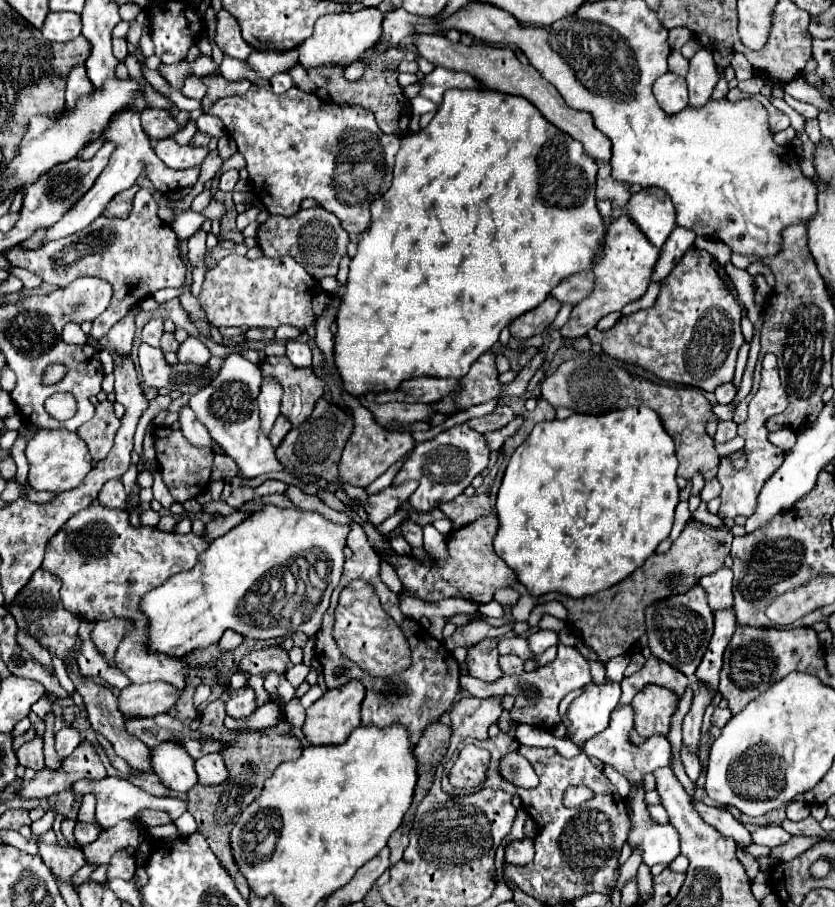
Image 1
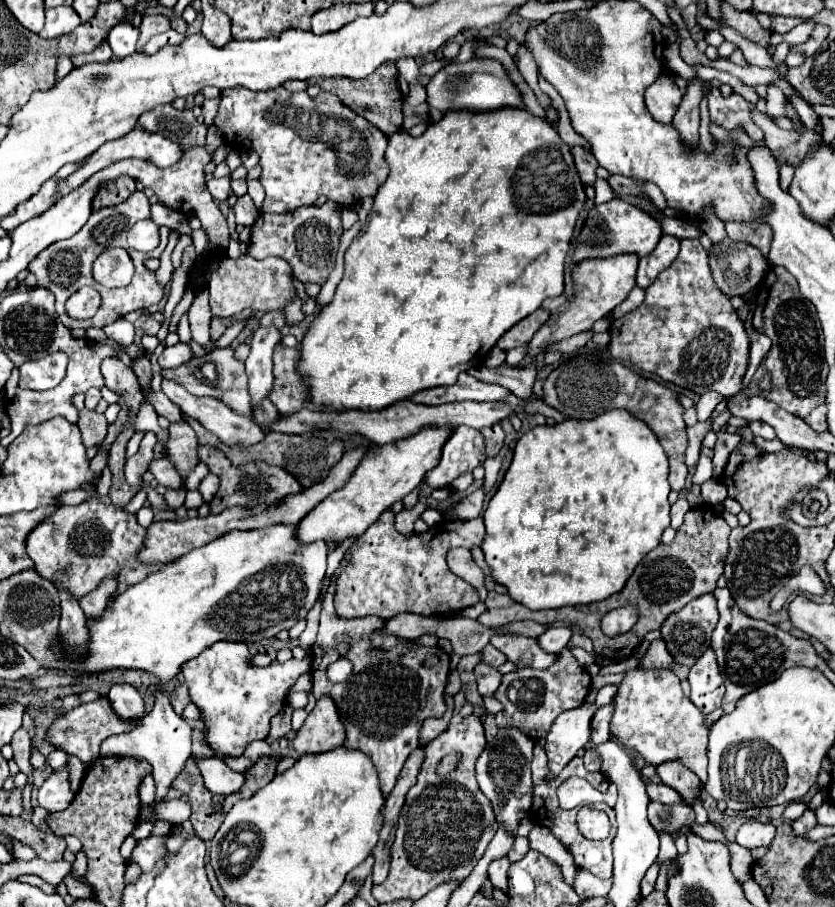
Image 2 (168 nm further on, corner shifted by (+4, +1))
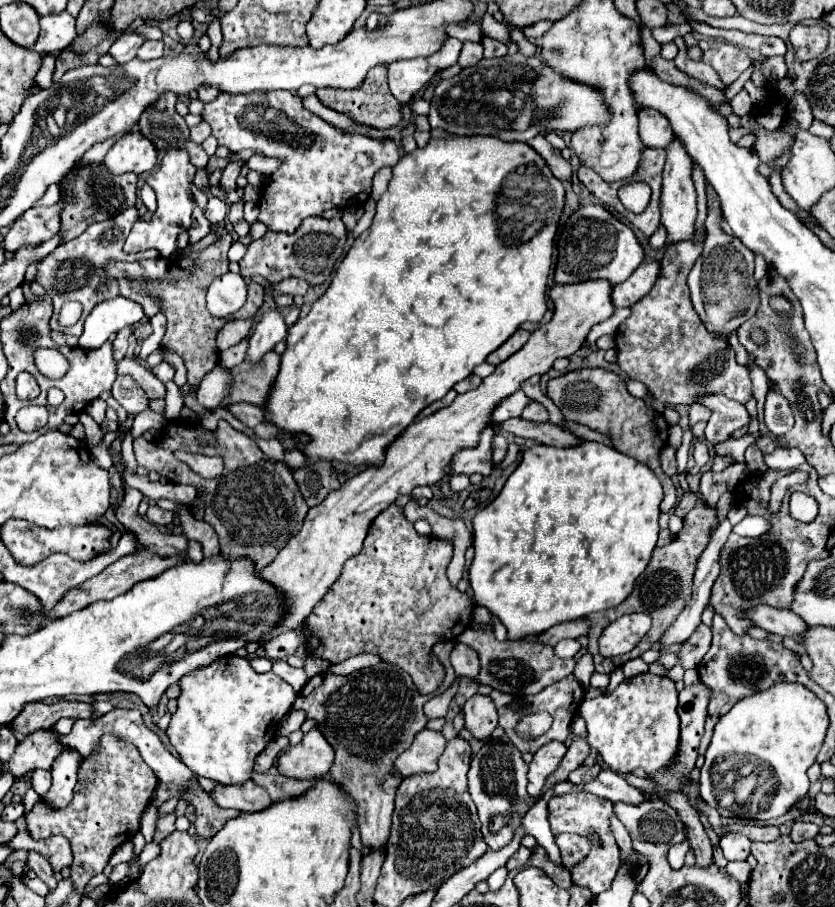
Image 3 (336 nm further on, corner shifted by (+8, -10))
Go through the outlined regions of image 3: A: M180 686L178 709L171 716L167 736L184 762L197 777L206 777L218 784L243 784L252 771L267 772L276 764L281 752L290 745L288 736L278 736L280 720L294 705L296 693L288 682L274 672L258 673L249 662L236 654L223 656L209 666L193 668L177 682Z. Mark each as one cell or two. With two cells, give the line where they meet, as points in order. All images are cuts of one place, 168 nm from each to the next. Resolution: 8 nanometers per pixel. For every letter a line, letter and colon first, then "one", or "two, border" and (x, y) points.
A: two, border (277, 735), (257, 755), (253, 761), (253, 770)

